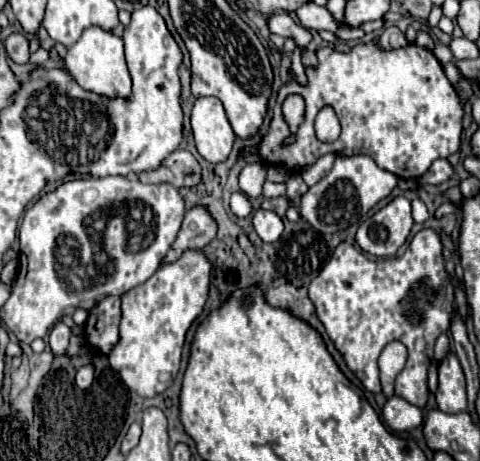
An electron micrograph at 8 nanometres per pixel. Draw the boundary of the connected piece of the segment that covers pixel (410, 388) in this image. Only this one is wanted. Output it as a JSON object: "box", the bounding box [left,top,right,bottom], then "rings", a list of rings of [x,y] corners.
{"box":[309,230,455,410],"rings":[[[419,230],[403,256],[385,260],[369,260],[355,246],[341,242],[329,264],[309,284],[309,300],[331,342],[345,358],[347,368],[369,392],[382,391],[377,358],[383,346],[391,340],[403,342],[409,350],[409,358],[395,378],[395,396],[421,410],[425,408],[429,400],[427,372],[433,360],[435,338],[449,330],[455,312],[455,286],[445,270],[443,244],[435,230]]]}

